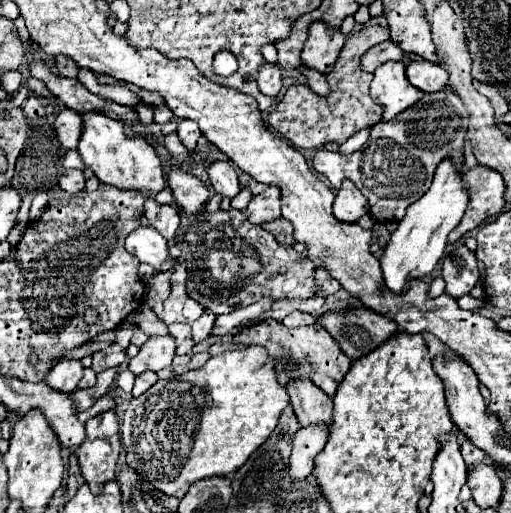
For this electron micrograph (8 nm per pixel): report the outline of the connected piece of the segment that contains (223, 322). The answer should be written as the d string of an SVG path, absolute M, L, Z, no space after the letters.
M264 297L264 299L260 299L260 301L254 303L254 305L240 307L240 309L236 309L236 311L228 313L228 315L216 317L216 323L214 323L210 335L226 335L226 333L234 333L236 327L238 327L240 323L260 317L264 311L268 311L268 309L272 307L272 303L274 303L274 301L272 301L270 297Z

